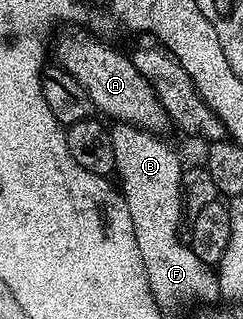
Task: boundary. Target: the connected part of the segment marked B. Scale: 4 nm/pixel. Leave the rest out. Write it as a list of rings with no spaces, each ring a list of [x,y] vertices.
[[[117,123],[111,131],[117,183],[127,200],[144,267],[152,270],[152,266],[156,266],[156,250],[160,250],[164,242],[178,242],[183,238],[178,228],[184,206],[181,186],[184,164],[153,131],[124,123]]]

